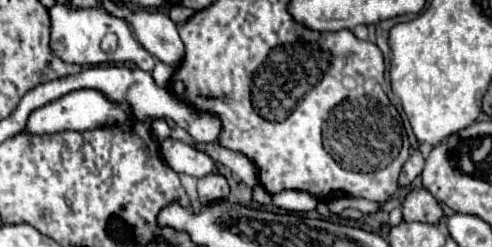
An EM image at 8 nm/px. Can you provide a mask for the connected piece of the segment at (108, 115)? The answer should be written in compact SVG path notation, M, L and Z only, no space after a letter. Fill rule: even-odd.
M77 89L71 91L39 109L35 109L29 115L27 121L27 131L35 133L35 135L45 135L45 133L59 133L59 131L87 131L87 129L95 129L95 127L111 127L111 125L121 125L125 119L129 117L129 113L119 105L113 103L107 95L103 95L97 89Z

